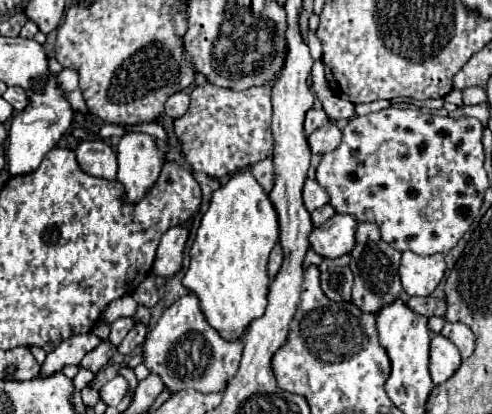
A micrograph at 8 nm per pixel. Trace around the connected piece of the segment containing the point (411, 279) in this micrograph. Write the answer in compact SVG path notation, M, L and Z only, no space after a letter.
M402 251L398 273L402 279L402 287L410 297L430 295L442 281L444 271L446 271L446 261L442 253L416 255L412 251Z

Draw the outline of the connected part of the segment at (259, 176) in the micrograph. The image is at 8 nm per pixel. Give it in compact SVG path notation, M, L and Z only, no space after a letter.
M266 157L264 161L258 161L256 165L250 167L256 181L262 185L262 189L266 193L272 191L272 185L274 185L274 167L272 167L272 157Z

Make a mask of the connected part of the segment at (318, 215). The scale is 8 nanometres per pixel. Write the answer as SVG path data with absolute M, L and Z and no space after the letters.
M324 205L322 209L316 209L316 211L312 213L312 223L314 223L314 227L320 227L320 225L322 225L324 221L328 221L334 213L336 213L336 211L334 211L332 205Z

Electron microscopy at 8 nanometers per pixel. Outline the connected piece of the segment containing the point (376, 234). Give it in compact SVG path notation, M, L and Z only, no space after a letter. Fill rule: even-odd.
M360 223L356 231L356 241L378 241L380 239L380 229L374 223Z

